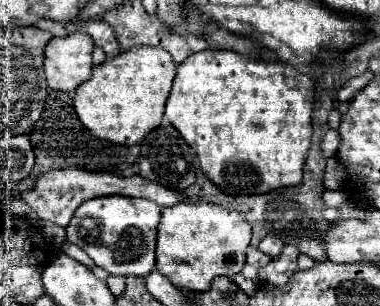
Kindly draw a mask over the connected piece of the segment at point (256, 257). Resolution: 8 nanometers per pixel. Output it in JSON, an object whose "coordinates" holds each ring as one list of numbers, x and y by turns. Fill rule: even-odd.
{"coordinates":[[253,246,247,248,247,264,255,266,255,268,263,268,263,266,267,266,271,260,273,260,273,258,267,256,267,254,263,254,263,252,259,252,259,248,253,248]]}

